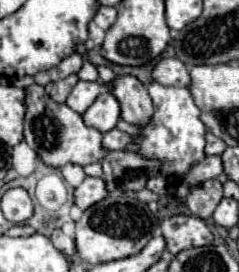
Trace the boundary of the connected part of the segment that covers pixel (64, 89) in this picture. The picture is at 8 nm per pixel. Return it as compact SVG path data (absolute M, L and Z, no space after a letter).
M70 74L68 78L62 78L58 82L50 82L46 86L46 94L54 100L54 102L66 102L70 90L74 88L74 84L78 82L78 76L76 74Z

